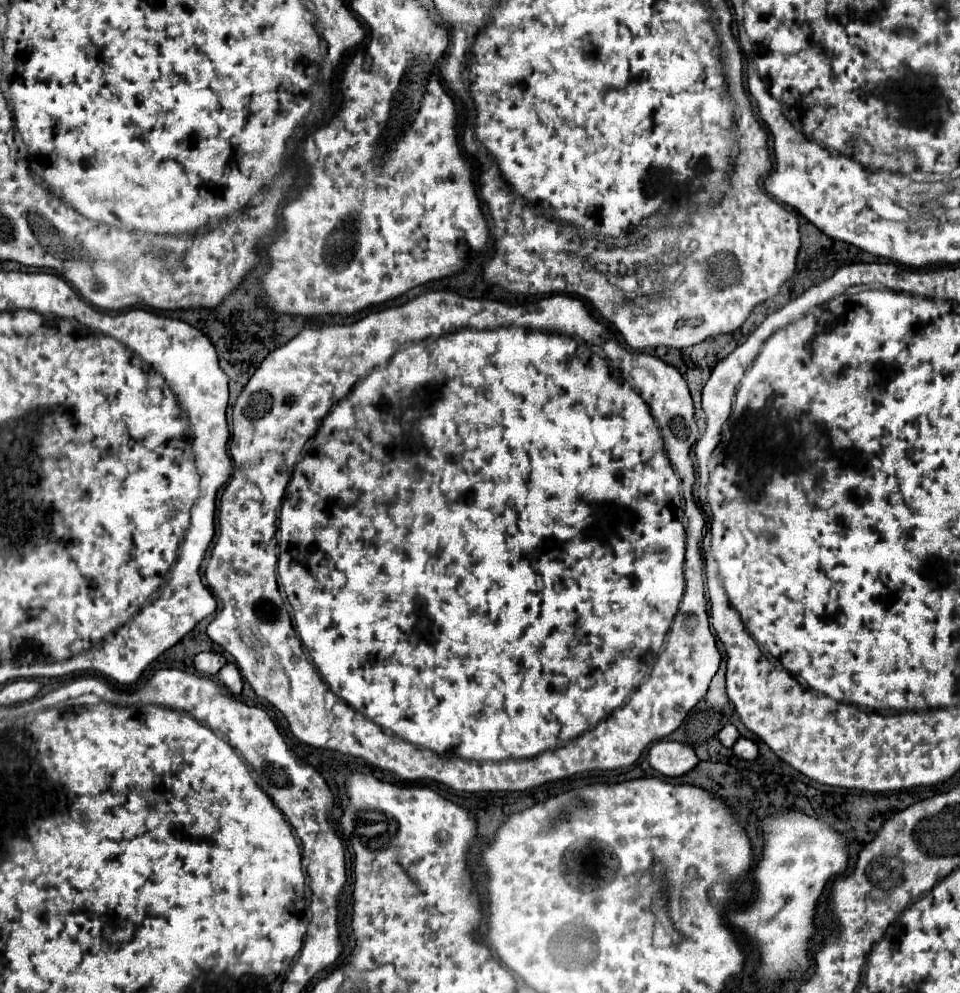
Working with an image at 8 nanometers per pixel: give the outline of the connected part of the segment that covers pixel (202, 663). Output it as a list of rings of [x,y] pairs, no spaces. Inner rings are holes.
[[[202,652],[194,658],[196,670],[206,676],[216,676],[224,664],[226,664],[226,658],[220,654],[214,654],[214,652]]]

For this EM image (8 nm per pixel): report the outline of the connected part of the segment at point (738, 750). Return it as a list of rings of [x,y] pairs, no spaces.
[[[740,738],[734,746],[732,746],[734,754],[740,758],[740,760],[756,760],[758,758],[758,746],[748,740],[748,738]]]

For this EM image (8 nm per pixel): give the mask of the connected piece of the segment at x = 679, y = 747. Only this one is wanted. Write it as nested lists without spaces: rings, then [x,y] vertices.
[[[660,740],[656,742],[648,752],[648,762],[654,770],[658,770],[662,776],[674,778],[690,772],[700,762],[694,748],[682,742],[670,742]]]

